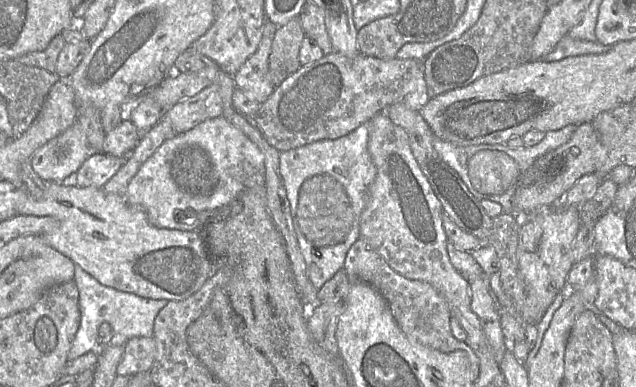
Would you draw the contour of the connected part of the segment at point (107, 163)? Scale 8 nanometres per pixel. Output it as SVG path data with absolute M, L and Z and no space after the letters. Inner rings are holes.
M92 152L76 171L71 182L80 187L103 188L125 163L126 158L115 157L103 152Z

